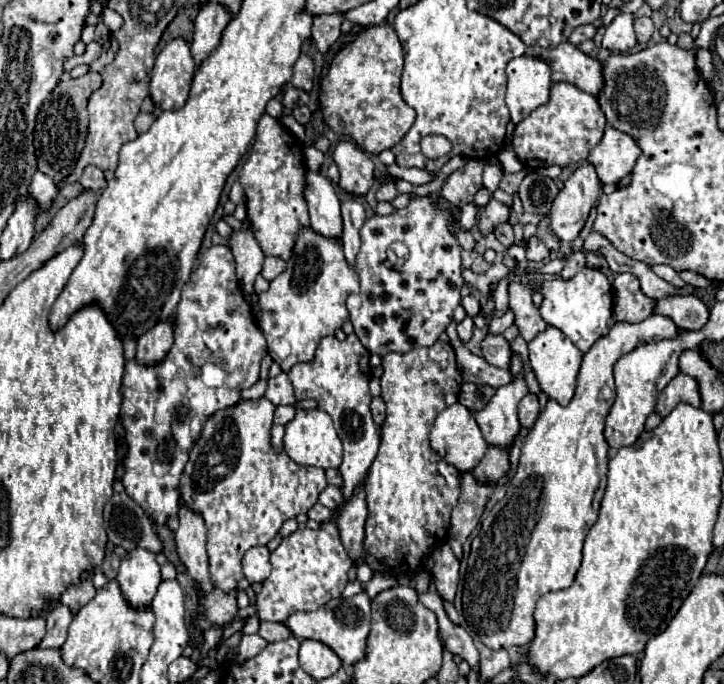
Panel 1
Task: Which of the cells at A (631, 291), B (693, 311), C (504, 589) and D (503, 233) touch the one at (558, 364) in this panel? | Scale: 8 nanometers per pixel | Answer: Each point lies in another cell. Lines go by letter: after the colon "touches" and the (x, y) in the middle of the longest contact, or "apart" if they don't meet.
A: apart
B: apart
C: touches (574, 390)
D: apart

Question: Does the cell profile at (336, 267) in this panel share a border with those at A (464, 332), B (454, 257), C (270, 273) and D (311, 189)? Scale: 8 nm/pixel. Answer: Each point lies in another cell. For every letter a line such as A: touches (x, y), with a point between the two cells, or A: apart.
A: apart
B: touches (352, 292)
C: touches (280, 273)
D: touches (322, 234)

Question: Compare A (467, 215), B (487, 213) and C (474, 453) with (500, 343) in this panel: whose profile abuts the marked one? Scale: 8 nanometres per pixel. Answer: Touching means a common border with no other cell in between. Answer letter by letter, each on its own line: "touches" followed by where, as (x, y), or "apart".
A: apart
B: apart
C: apart

